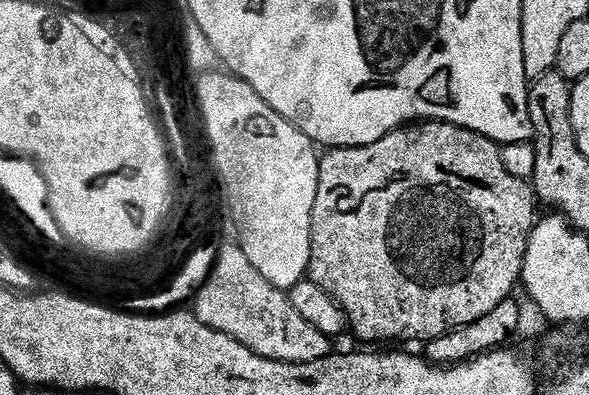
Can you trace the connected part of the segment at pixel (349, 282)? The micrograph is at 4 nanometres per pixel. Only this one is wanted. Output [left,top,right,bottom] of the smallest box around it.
[307,120,539,346]

